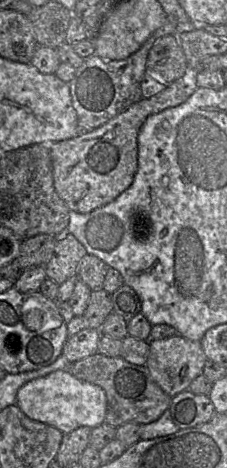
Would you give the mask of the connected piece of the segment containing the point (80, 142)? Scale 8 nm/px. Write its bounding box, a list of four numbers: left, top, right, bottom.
[49,79,189,213]

